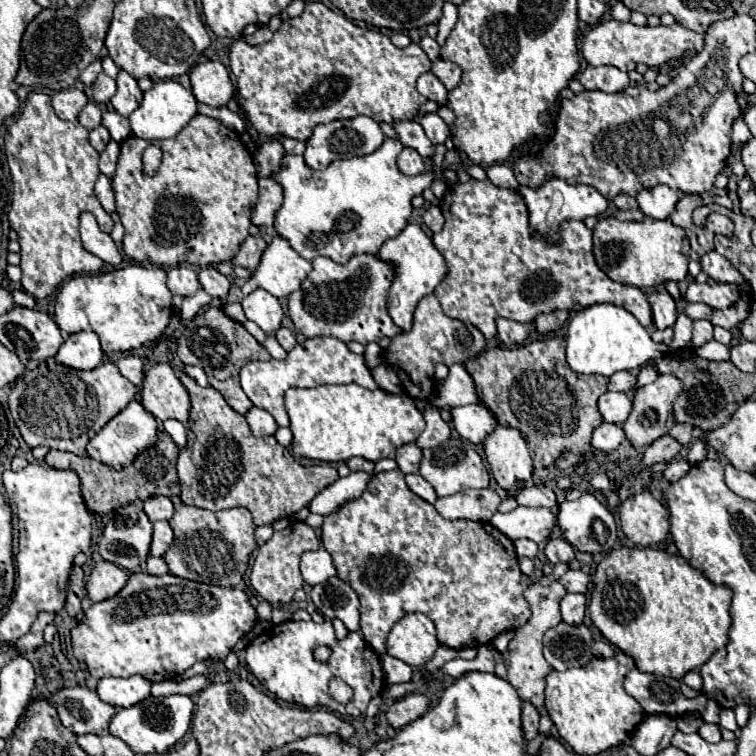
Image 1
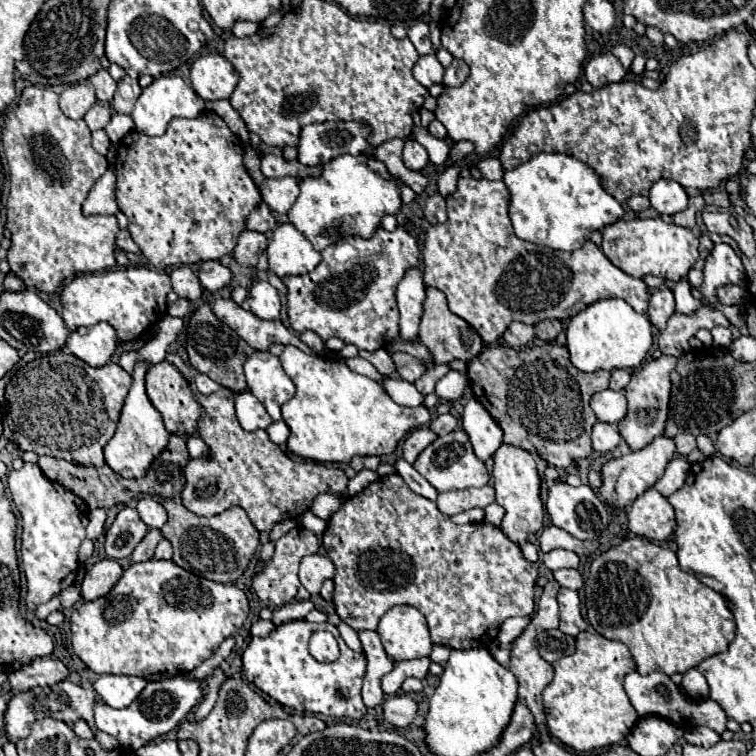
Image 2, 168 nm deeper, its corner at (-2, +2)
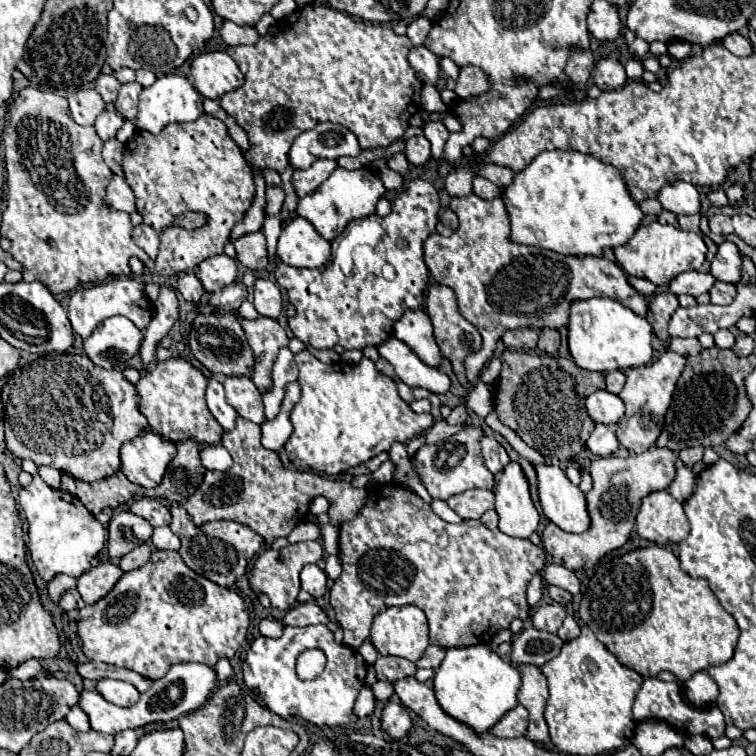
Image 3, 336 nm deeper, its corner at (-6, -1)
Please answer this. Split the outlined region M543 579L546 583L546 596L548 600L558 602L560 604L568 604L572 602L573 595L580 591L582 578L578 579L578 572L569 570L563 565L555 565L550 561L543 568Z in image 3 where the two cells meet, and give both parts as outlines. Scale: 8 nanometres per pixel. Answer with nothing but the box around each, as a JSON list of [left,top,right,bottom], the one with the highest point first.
[[542,561,583,595],[546,585,573,605]]

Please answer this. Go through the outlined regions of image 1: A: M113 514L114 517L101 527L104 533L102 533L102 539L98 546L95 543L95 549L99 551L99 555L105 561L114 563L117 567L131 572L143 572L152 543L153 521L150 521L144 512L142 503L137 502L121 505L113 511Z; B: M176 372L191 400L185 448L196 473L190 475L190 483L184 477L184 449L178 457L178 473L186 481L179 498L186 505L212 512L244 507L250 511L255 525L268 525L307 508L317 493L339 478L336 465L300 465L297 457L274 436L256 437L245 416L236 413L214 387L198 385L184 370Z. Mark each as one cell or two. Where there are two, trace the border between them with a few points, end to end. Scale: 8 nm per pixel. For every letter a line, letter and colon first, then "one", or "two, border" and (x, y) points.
A: one
B: one

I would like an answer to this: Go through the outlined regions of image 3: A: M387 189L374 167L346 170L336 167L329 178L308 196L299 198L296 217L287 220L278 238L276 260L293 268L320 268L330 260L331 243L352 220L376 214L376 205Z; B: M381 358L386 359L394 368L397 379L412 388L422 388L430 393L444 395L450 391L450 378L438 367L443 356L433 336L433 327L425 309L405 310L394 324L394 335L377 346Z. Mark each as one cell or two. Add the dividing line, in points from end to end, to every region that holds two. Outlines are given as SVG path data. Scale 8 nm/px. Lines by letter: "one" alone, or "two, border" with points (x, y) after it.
A: two, border (296, 216), (304, 217), (330, 243)
B: two, border (392, 335), (403, 341), (425, 363), (437, 367)

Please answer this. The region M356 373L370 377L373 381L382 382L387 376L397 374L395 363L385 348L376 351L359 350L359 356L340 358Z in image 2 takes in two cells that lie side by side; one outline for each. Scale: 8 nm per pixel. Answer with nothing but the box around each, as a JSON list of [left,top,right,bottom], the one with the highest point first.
[[359,348,397,376],[340,356,387,382]]

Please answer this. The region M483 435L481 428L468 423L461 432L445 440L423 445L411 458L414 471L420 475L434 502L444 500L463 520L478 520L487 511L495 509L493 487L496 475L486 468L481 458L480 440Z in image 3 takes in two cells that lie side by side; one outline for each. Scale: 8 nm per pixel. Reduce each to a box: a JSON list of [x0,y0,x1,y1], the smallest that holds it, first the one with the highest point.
[[412,423,496,502],[445,489,495,520]]

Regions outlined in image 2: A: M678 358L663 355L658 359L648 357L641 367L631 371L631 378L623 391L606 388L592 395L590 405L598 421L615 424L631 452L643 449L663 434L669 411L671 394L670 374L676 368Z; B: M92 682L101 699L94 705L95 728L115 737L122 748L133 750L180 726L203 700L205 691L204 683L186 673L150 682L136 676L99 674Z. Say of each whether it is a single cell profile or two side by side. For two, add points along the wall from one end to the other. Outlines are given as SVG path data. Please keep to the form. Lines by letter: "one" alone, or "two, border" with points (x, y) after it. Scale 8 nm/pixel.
A: two, border (623, 391), (626, 400), (625, 414), (614, 423)
B: two, border (147, 682), (139, 695), (125, 706), (113, 707), (101, 699)

